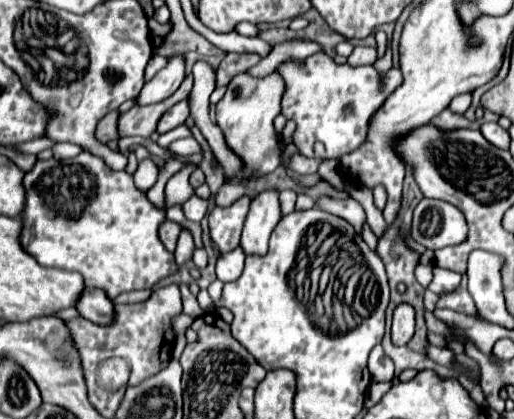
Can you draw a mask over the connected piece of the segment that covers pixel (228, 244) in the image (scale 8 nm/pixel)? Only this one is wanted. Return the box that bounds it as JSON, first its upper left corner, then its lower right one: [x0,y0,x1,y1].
[209,195,251,253]

